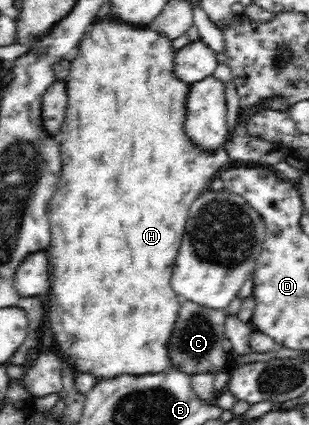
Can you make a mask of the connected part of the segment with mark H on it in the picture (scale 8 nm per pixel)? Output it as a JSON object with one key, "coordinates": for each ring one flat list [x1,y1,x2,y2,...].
{"coordinates":[[99,20,91,27,87,35,81,40,75,51,76,55,66,65,68,74,65,79,68,95,68,110,59,128,54,135,60,144,61,158,65,160,62,164,61,184,49,202,49,222,51,222,50,246,44,250,48,256,50,264,50,276,53,280,51,292,49,292,49,308,47,308,47,318,49,318,49,328,53,332,55,340,55,350,57,355,63,359,74,371,87,372,93,374,98,382,105,378,114,378,123,375,152,375,157,373,176,370,177,364,169,356,168,346,171,340,173,326,177,322,177,314,181,308,181,302,177,294,171,288,171,270,175,264,175,256,179,254,181,238,185,232,185,224,189,218,189,208,191,202,201,196,210,188,211,182,223,170,228,170,233,166,245,165,235,161,229,153,221,147,212,154,205,154,205,151,197,150,197,146,189,142,182,130,182,121,185,120,186,97,189,93,190,85,173,78,171,68,173,68,173,54,175,49,172,41,160,36,152,28,140,30,129,24,121,22,110,22,110,20]]}

